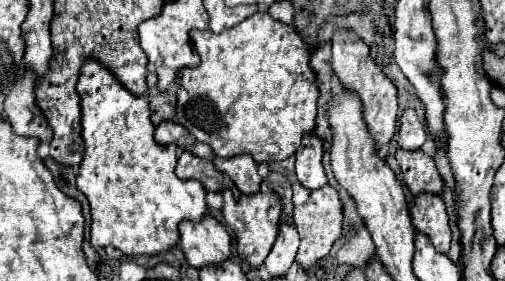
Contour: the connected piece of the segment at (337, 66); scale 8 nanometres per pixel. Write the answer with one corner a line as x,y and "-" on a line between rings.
336,31
332,37
332,61
330,61
332,71
340,79
340,83
356,93
362,101
362,117
364,123
368,125
370,135
374,137
376,149
382,145
390,143
394,129
396,129
396,117
398,117
398,95
394,83
384,75
384,71
374,63
370,57
370,47
356,37
352,31

